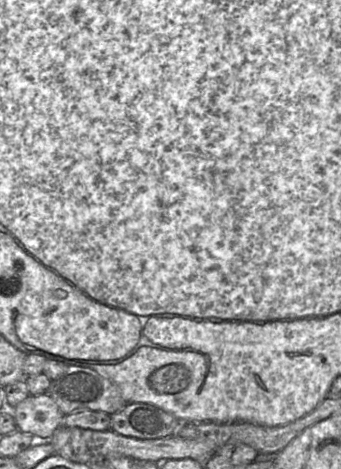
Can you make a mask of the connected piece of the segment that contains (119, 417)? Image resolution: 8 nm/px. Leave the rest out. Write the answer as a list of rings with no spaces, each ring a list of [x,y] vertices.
[[[128,403],[110,415],[111,429],[138,439],[158,439],[176,433],[181,422],[175,416],[150,403]]]

